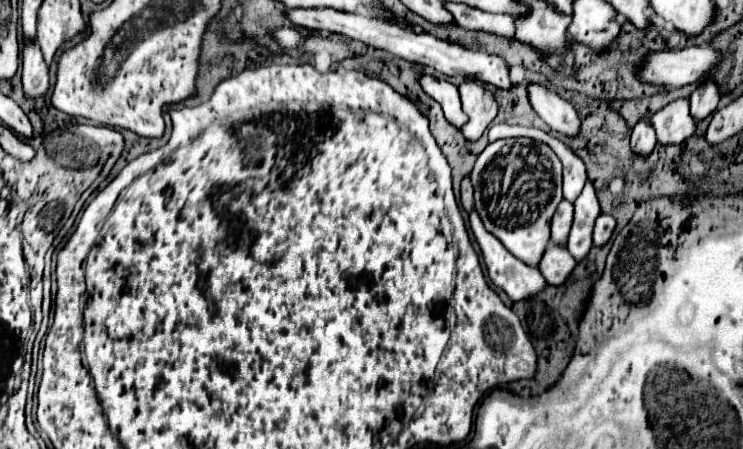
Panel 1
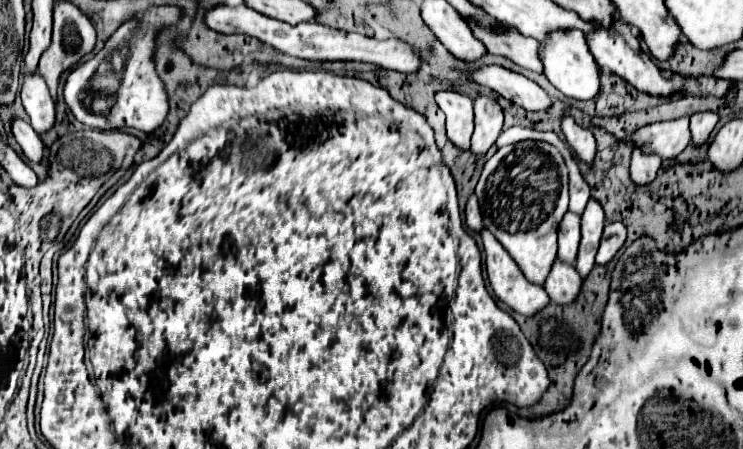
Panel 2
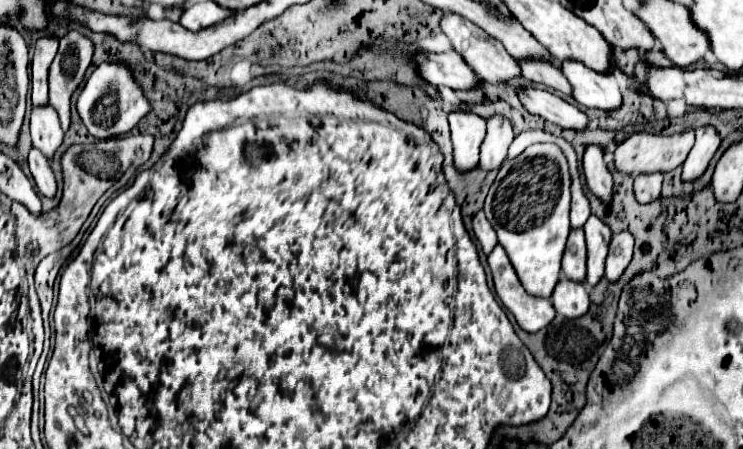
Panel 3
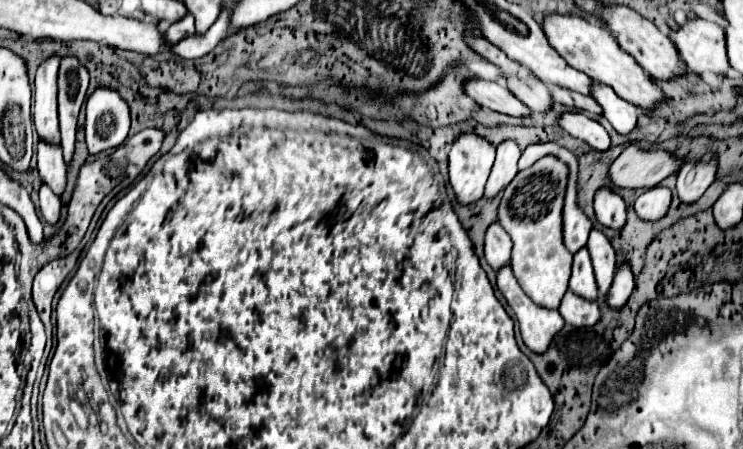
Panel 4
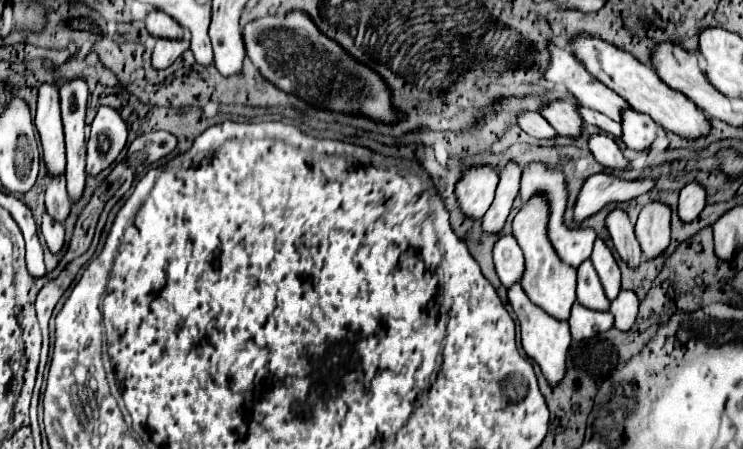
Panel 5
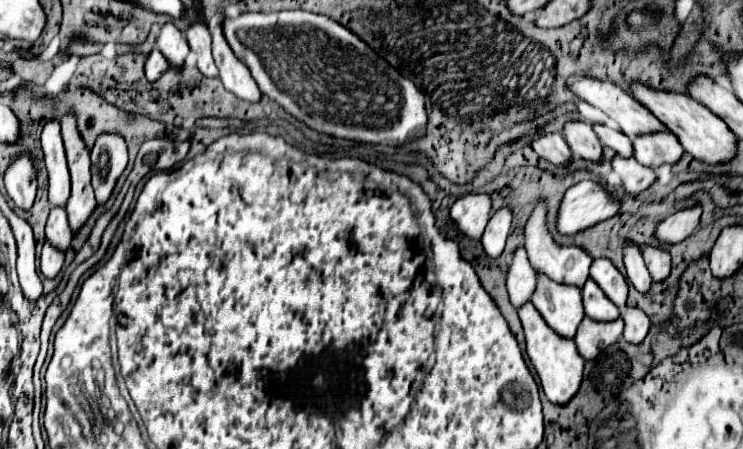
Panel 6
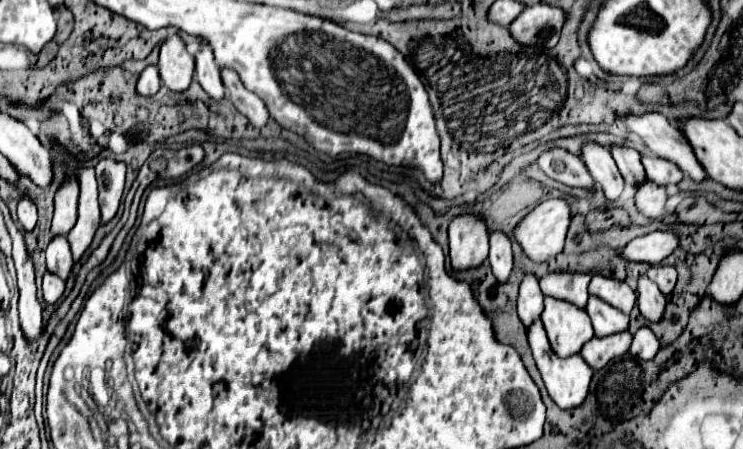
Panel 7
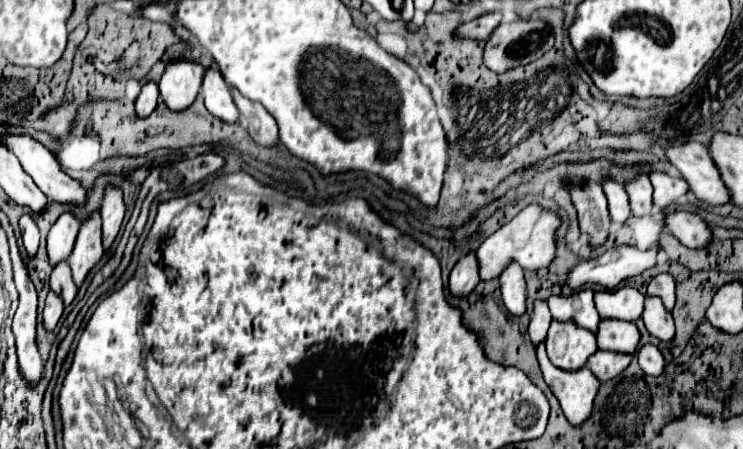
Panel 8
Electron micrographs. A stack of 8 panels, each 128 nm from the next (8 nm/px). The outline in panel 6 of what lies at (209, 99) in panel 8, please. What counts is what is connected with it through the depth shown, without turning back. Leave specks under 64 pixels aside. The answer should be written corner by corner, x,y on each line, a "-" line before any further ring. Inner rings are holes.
194,2
194,14
190,18
190,26
184,30
188,44
192,48
192,52
196,52
198,58
198,70
208,76
214,78
216,72
216,64
212,60
212,38
208,32
208,26
204,22
202,10
200,10
200,2

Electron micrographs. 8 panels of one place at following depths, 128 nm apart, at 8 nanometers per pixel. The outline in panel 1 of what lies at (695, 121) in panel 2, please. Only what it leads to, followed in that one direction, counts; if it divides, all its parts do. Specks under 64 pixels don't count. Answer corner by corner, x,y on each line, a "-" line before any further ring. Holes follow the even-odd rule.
708,78
704,80
692,94
690,94
690,112
692,116
700,122
702,118
710,116
720,100
720,92
718,92
718,84

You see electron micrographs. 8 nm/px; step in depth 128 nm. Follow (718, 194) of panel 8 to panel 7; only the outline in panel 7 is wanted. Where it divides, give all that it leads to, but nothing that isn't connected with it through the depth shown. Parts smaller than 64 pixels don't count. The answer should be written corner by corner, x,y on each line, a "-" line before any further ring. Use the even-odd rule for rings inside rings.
644,112
644,114
616,114
616,120
624,122
628,130
638,134
642,142
656,154
666,160
678,164
688,172
692,180
704,180
708,174
698,164
688,140
684,134
668,122
660,112

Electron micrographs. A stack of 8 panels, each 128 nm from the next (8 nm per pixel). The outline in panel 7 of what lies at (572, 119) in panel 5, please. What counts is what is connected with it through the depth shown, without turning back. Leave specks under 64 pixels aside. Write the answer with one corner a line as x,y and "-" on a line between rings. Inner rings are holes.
592,140
582,144
580,156
590,172
590,176
594,178
594,182
598,186
602,186
606,198
610,202
616,202
624,190
624,178
618,172
618,166
610,154
610,150
606,146
600,146

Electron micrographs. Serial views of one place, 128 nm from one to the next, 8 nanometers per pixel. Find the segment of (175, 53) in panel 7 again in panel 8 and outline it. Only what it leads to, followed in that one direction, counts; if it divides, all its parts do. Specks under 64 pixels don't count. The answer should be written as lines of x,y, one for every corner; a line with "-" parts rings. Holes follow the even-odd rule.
170,60
166,62
164,74
158,82
160,96
172,110
188,108
196,94
200,92
200,84
204,78
204,68
190,60

